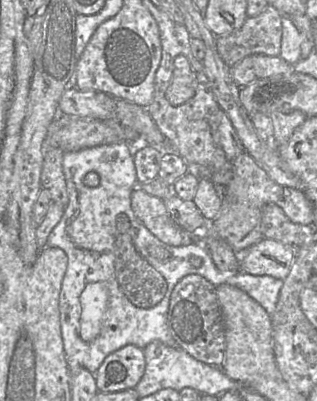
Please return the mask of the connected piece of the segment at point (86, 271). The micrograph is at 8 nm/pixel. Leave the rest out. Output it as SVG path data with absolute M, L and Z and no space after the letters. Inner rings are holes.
M138 143L107 144L63 153L62 168L69 202L64 207L60 222L50 233L47 244L50 247L62 249L68 257L67 270L61 285L59 311L64 351L72 377L81 369L95 373L109 354L127 345L144 348L151 342L159 341L176 347L167 324L167 312L170 293L185 276L201 276L216 287L221 284L235 286L258 302L269 315L273 314L275 310L283 285L283 280L268 275L250 275L239 269L237 271L218 270L211 259L209 249L200 242L170 246L152 234L134 215L131 207L132 192L139 185L133 160L133 152L137 145ZM91 172L98 175L99 184L97 186L90 187L83 183L84 176ZM137 251L165 278L168 285L166 296L151 308L140 308L132 304L121 291L115 277L114 269L118 263L118 257L136 257Z

